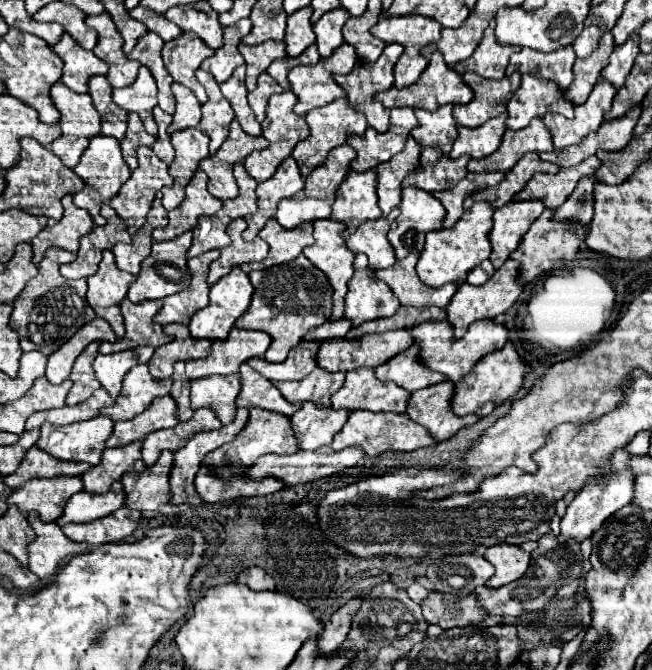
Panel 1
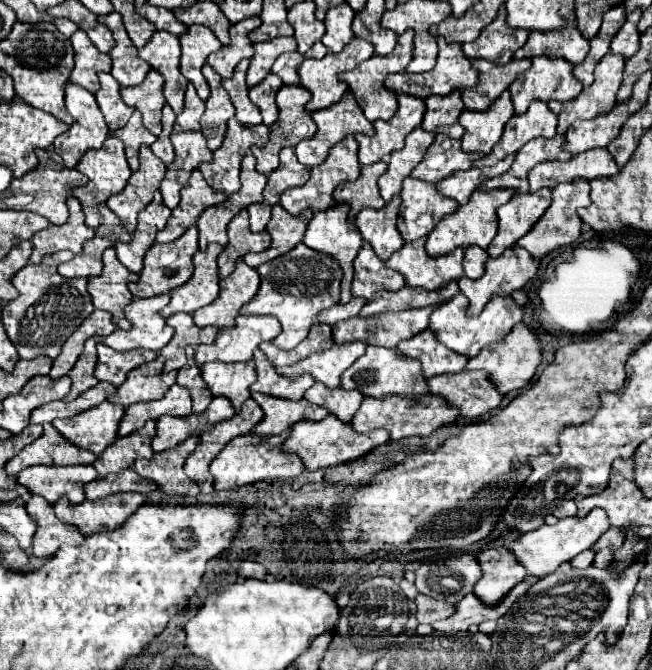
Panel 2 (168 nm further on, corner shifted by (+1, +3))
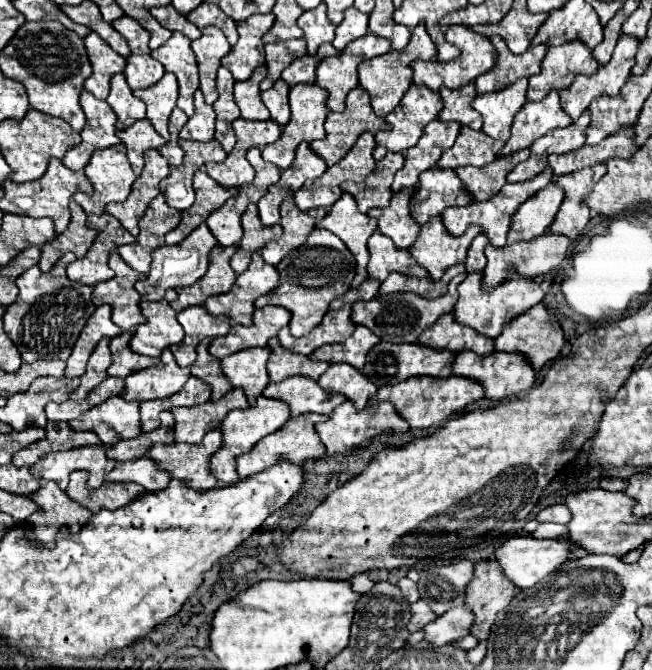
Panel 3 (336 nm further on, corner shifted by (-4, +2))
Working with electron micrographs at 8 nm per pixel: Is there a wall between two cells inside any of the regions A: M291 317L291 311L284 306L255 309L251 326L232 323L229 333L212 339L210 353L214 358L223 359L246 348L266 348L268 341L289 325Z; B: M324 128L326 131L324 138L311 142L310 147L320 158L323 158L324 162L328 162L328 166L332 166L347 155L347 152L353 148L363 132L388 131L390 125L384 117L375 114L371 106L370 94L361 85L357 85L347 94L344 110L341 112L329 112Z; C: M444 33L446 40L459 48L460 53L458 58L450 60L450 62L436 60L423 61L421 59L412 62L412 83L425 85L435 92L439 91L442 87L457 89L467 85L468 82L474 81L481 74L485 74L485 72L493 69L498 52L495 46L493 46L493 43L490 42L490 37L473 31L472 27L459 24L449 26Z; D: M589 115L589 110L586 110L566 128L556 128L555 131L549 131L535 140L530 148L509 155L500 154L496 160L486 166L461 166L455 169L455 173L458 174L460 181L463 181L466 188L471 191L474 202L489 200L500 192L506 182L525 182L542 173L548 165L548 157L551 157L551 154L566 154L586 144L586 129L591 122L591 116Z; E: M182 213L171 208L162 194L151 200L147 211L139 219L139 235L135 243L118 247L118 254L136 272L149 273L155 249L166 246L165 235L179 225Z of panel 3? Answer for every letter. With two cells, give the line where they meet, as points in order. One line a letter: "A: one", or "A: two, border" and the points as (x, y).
A: one
B: one
C: one
D: two, border (530, 148), (528, 157), (521, 161), (506, 176), (508, 181)
E: one

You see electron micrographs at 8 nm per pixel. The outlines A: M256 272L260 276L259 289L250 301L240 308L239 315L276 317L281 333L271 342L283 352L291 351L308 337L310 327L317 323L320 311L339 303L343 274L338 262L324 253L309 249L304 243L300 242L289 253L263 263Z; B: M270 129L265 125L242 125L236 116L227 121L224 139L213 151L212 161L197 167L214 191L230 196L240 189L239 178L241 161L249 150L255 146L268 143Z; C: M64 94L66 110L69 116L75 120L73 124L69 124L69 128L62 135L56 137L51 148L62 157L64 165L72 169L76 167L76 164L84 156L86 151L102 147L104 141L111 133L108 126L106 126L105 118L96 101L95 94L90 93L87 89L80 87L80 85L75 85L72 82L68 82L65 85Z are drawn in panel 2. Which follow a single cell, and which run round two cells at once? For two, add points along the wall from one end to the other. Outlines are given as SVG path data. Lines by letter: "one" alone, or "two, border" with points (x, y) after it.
A: one
B: one
C: one

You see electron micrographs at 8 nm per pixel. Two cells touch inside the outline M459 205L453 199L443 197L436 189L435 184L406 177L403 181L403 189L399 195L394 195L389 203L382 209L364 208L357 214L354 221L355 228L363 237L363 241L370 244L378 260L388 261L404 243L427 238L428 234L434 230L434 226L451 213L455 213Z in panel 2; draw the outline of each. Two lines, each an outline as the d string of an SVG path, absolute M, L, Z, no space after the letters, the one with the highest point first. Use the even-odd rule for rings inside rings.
M406 177L403 181L401 207L397 217L397 229L404 243L427 238L434 226L459 207L453 199L443 197L435 184Z
M394 195L382 209L364 208L357 214L355 228L370 244L378 260L388 261L404 241L397 229L397 217L401 207L401 195Z

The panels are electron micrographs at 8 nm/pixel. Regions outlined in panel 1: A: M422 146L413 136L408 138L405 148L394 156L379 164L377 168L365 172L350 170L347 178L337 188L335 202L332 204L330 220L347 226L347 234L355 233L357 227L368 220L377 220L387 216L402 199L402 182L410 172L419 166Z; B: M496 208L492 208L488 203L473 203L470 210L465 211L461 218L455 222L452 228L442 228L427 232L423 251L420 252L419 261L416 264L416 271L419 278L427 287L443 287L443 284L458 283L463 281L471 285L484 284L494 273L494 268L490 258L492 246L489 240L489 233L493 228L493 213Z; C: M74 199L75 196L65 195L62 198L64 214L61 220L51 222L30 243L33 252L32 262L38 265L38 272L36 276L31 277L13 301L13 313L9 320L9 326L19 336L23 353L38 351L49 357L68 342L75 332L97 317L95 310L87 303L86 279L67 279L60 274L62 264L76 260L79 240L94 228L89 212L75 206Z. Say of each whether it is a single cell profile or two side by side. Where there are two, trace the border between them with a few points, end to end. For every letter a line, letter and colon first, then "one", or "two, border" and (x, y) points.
A: two, border (374, 168), (376, 171), (377, 205), (382, 215)
B: two, border (488, 259), (485, 258), (472, 268), (466, 274), (466, 280)
C: two, border (75, 253), (61, 247), (51, 246), (44, 252), (38, 264)

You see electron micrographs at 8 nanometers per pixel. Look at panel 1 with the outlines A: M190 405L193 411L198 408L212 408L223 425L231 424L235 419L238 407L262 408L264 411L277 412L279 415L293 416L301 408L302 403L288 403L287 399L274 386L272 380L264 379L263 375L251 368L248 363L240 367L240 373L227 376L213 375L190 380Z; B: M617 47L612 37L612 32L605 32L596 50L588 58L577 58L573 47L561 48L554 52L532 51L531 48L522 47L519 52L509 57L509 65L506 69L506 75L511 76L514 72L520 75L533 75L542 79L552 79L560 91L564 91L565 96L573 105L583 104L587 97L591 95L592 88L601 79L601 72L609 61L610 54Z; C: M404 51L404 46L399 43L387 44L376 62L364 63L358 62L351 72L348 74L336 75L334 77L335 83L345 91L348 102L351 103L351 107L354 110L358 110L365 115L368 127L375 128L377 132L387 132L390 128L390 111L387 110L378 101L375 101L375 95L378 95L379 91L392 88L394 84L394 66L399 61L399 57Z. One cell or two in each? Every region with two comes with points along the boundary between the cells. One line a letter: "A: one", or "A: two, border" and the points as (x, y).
A: two, border (240, 373), (241, 385), (235, 398), (235, 403), (238, 406)
B: two, border (576, 57), (571, 68), (572, 80), (563, 90)
C: one

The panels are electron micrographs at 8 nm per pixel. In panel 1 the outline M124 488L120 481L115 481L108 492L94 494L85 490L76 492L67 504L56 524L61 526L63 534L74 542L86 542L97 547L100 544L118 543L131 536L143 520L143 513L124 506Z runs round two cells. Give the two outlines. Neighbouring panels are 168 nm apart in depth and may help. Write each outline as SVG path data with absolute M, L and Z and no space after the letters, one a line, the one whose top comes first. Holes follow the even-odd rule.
M115 481L108 492L76 492L64 505L63 514L57 519L56 524L63 527L65 524L90 523L101 519L123 507L124 497L124 488L120 481Z
M123 506L101 519L90 523L65 524L61 530L69 540L97 547L100 544L122 542L133 534L143 518L143 513Z

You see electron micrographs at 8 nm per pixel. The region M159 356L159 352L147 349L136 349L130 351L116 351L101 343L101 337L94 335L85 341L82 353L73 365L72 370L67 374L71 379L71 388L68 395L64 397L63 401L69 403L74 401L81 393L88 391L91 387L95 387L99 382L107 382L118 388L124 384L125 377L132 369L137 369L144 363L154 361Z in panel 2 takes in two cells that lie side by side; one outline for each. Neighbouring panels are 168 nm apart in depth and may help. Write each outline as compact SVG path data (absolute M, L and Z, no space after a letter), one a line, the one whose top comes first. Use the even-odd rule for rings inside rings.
M94 335L85 341L82 353L73 365L72 370L67 374L71 379L71 388L63 401L69 403L74 401L81 393L95 387L99 382L94 376L97 362L97 345L101 342L101 337Z
M103 343L97 345L97 362L94 376L98 382L107 382L118 388L124 384L125 377L132 369L154 361L159 352L147 349L116 351Z

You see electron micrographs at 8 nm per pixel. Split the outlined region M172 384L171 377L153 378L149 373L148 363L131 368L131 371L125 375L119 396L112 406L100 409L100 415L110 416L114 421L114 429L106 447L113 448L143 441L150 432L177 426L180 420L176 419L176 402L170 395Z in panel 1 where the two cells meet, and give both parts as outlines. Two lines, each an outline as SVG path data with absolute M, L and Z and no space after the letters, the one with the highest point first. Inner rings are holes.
M148 363L138 364L127 372L119 396L112 406L100 409L100 415L110 416L114 422L131 420L149 408L155 399L170 394L173 379L155 379L149 373Z
M170 394L155 399L141 414L131 420L114 422L114 429L106 447L113 448L143 441L150 432L173 428L179 424L176 419L176 402Z

